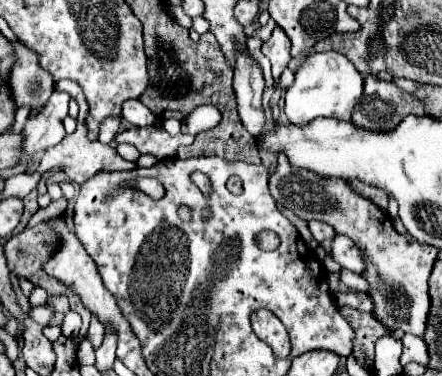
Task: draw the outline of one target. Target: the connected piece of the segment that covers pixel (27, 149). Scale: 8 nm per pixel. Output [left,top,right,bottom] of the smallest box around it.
[19,91,69,165]

